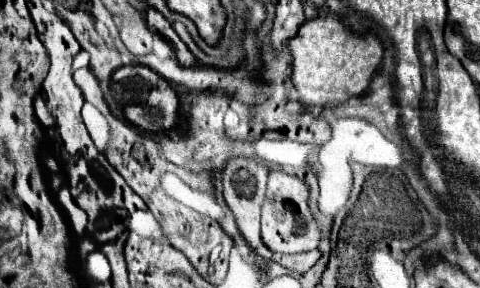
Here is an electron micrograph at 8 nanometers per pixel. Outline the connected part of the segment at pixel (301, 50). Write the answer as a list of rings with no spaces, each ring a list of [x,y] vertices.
[[[319,17],[305,21],[297,35],[289,39],[291,49],[291,81],[293,89],[299,93],[299,105],[303,107],[327,107],[327,105],[339,105],[353,97],[359,97],[375,71],[375,67],[381,63],[383,57],[383,45],[375,39],[375,35],[357,37],[349,33],[337,19],[333,17]]]

